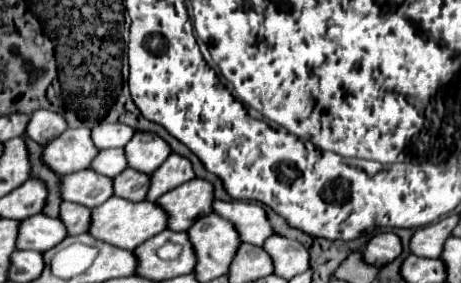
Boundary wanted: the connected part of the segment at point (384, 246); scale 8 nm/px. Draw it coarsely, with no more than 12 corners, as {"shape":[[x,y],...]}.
{"shape":[[379,233],[363,247],[363,259],[383,267],[401,255],[395,233]]}

